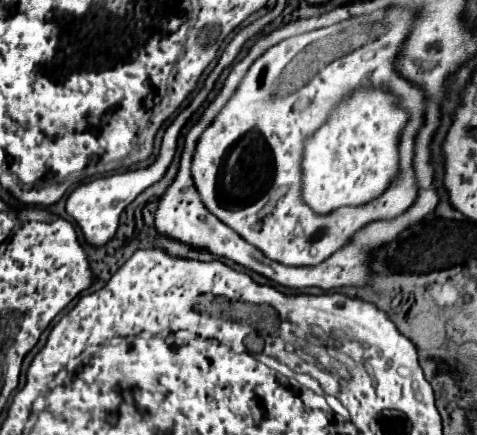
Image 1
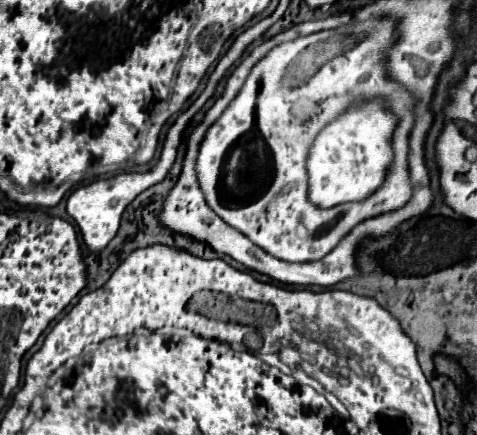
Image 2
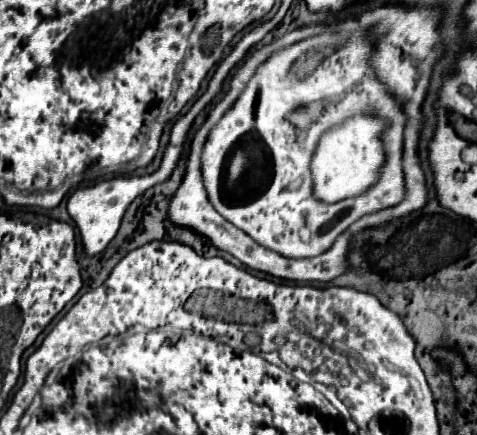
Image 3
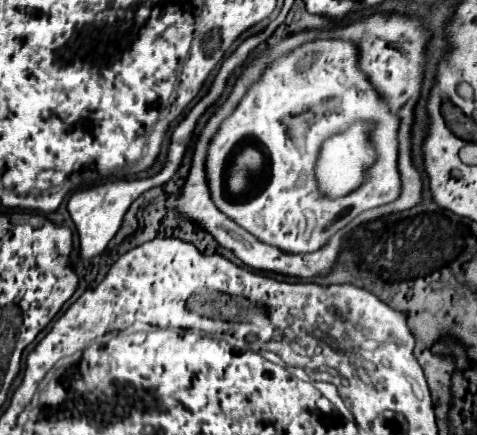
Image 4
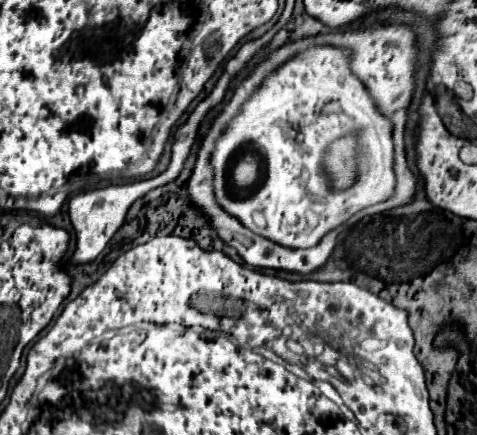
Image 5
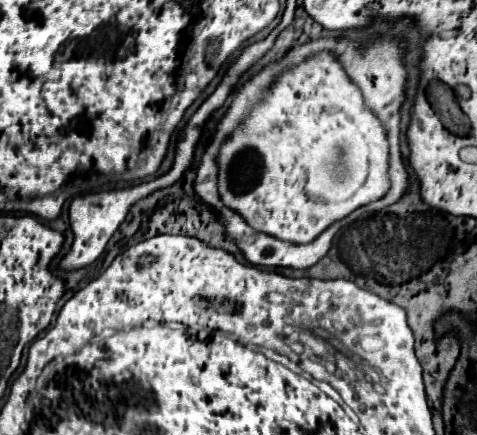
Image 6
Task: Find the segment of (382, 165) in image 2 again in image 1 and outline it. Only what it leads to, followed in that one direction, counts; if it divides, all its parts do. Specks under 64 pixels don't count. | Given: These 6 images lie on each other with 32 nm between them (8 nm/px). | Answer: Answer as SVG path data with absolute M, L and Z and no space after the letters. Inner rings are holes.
M360 90L350 94L329 116L320 130L308 138L304 148L304 202L314 212L332 212L344 204L366 204L366 200L376 198L384 186L398 172L398 134L406 122L406 114L398 108L396 98L382 90Z

